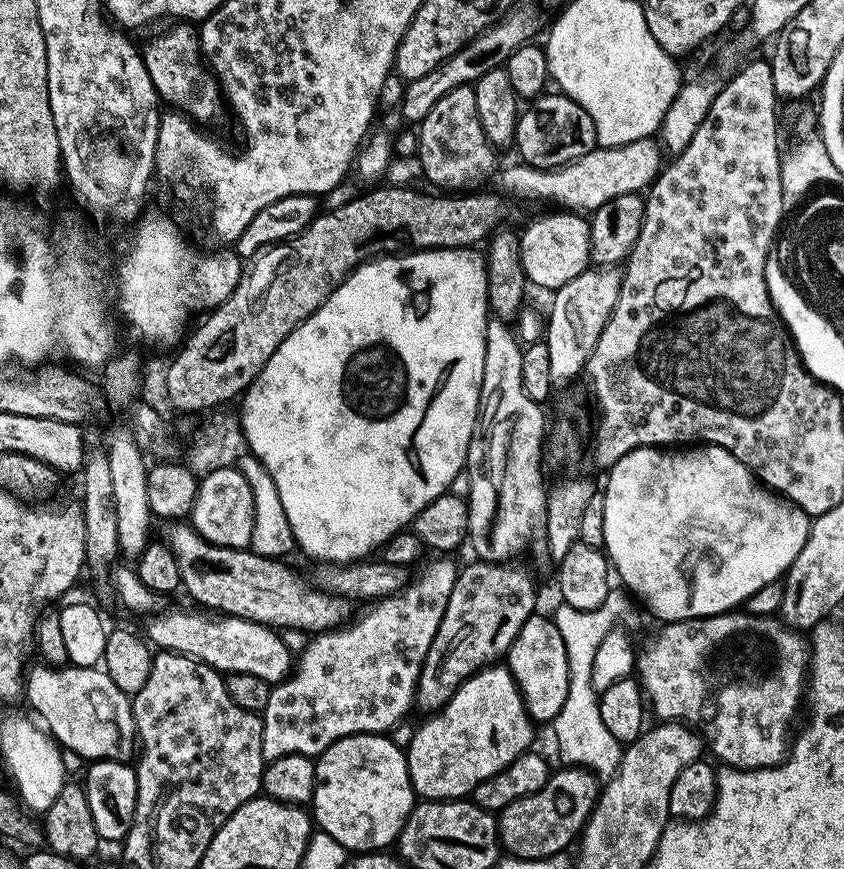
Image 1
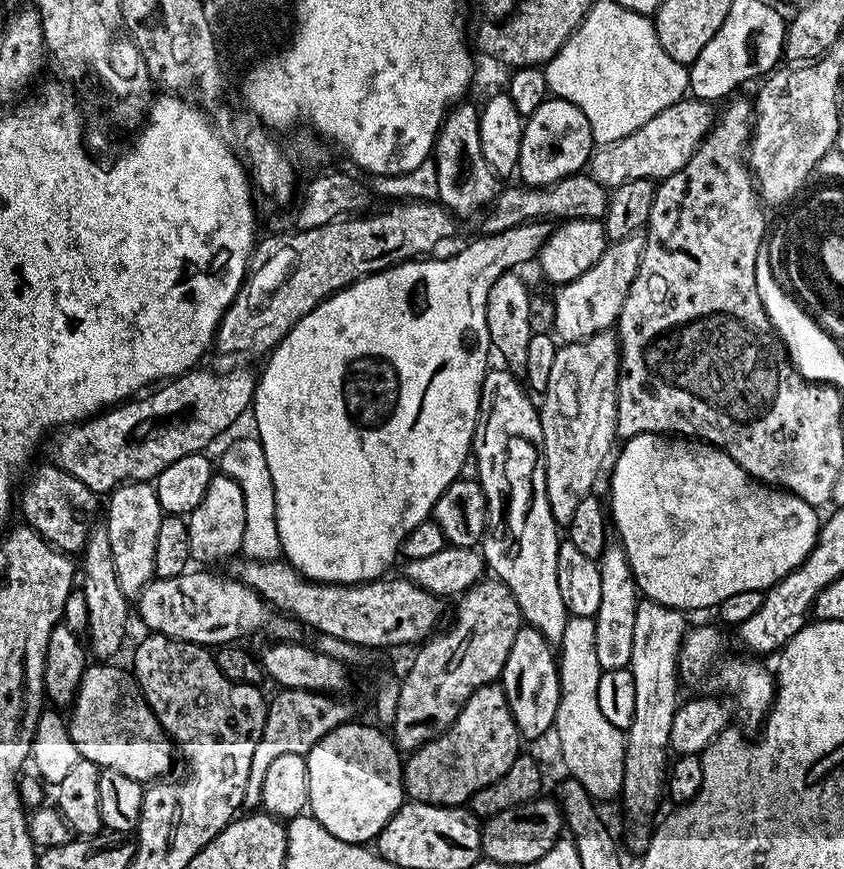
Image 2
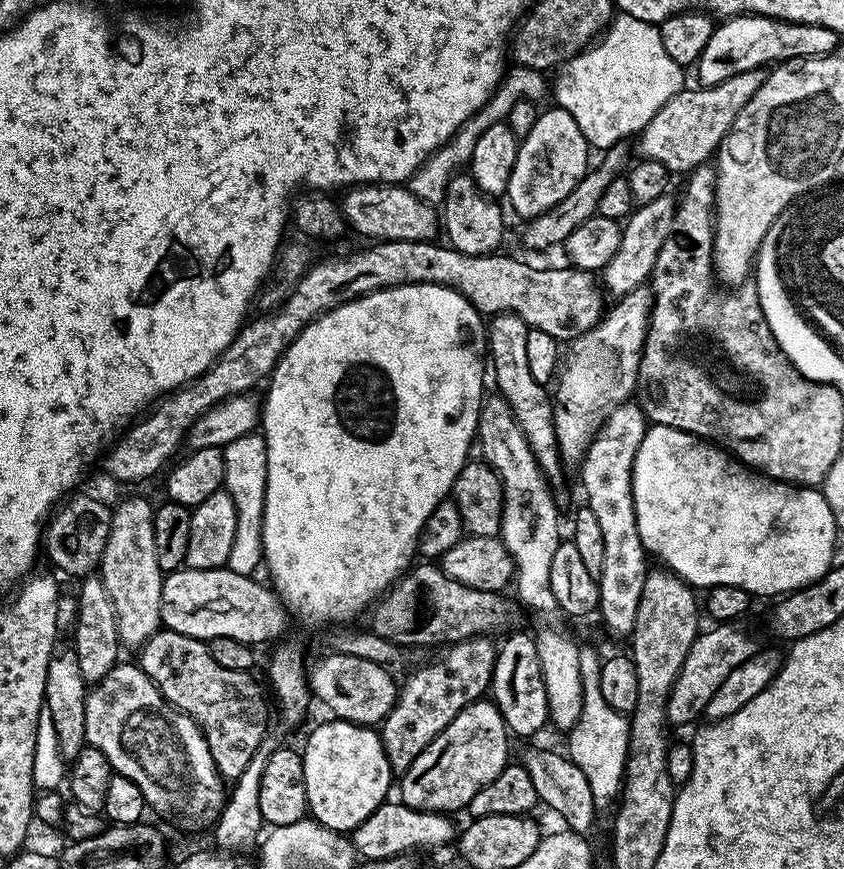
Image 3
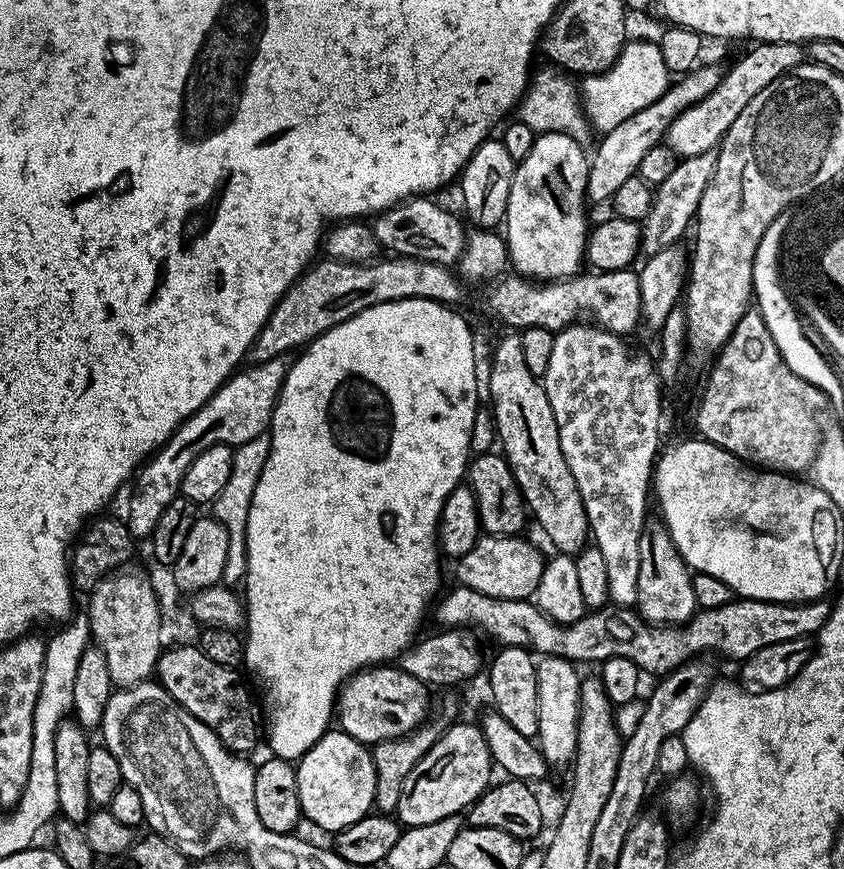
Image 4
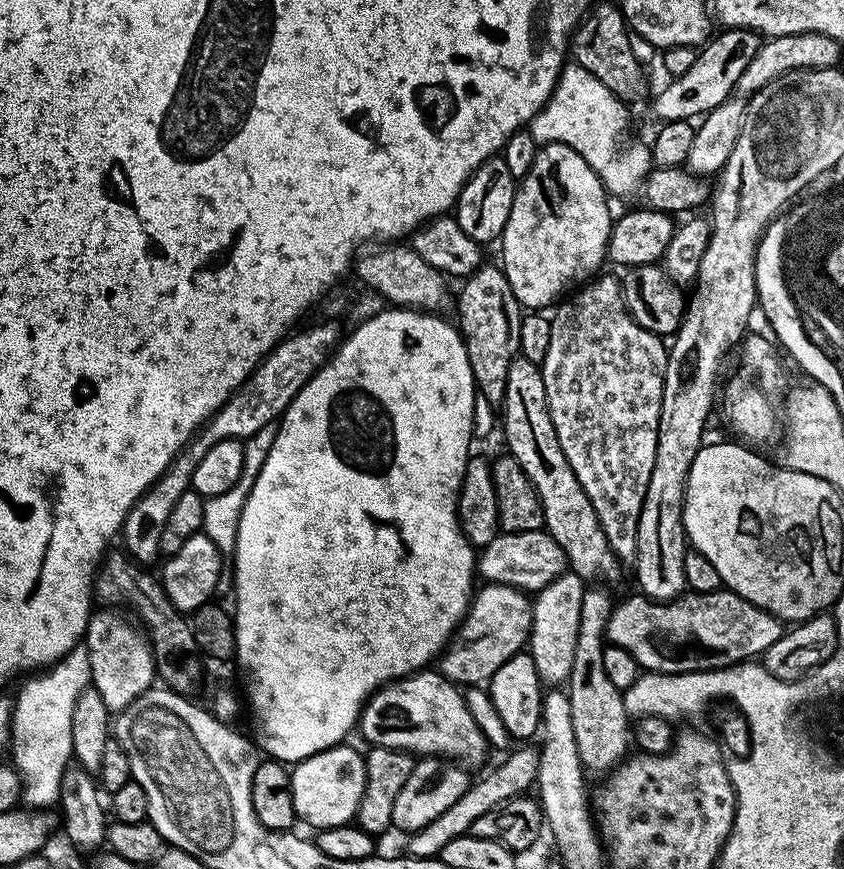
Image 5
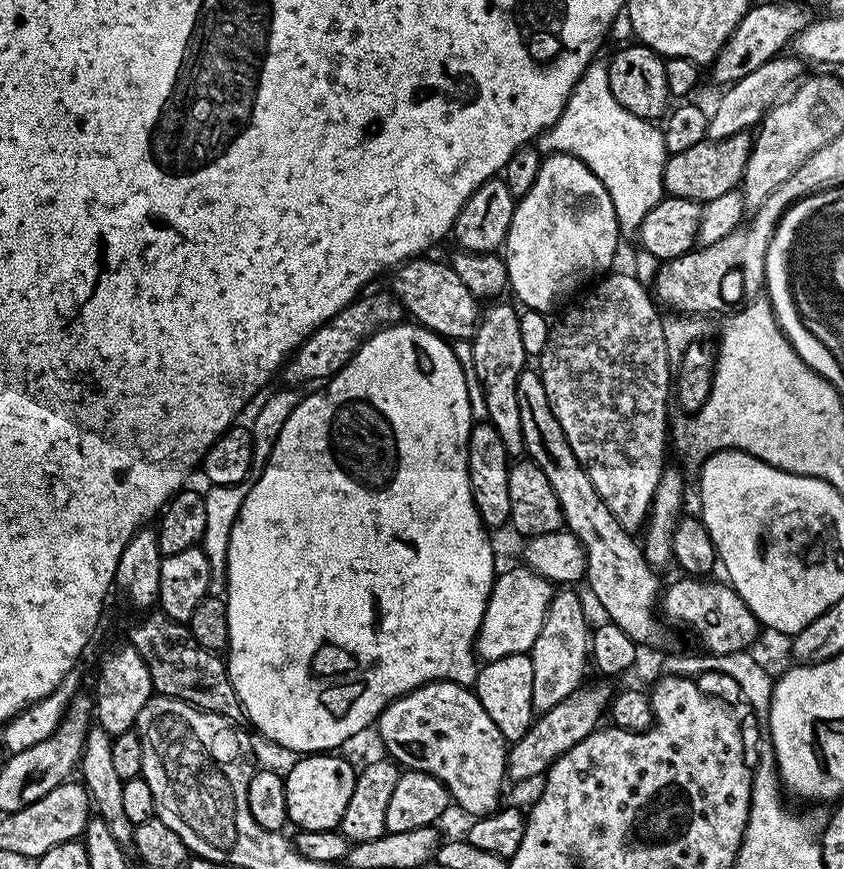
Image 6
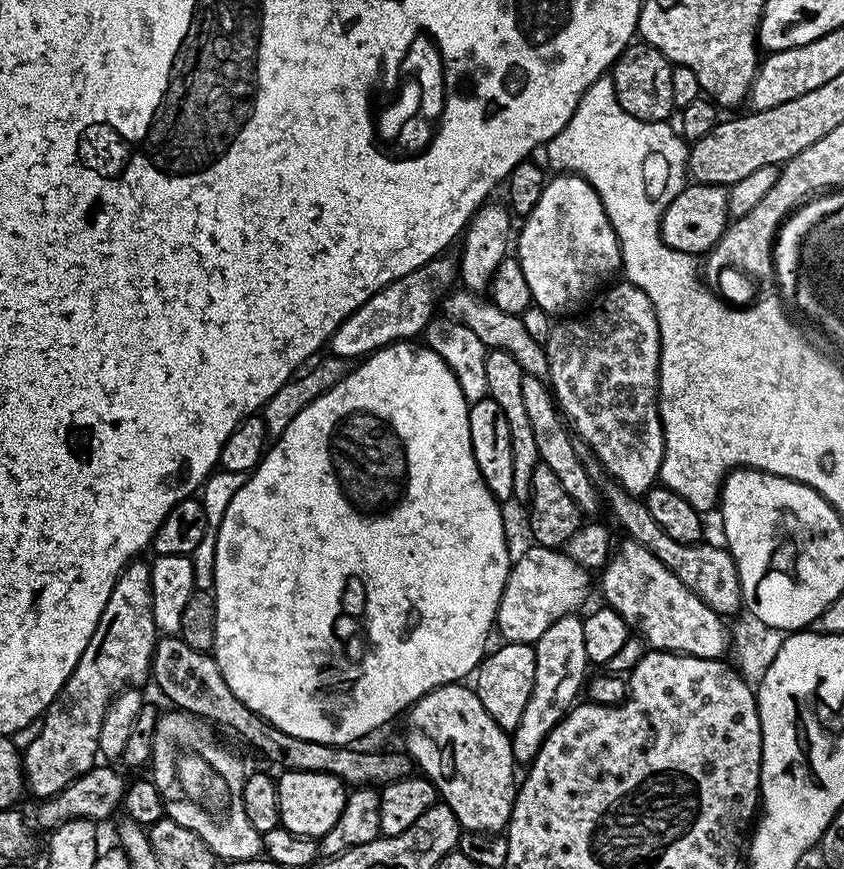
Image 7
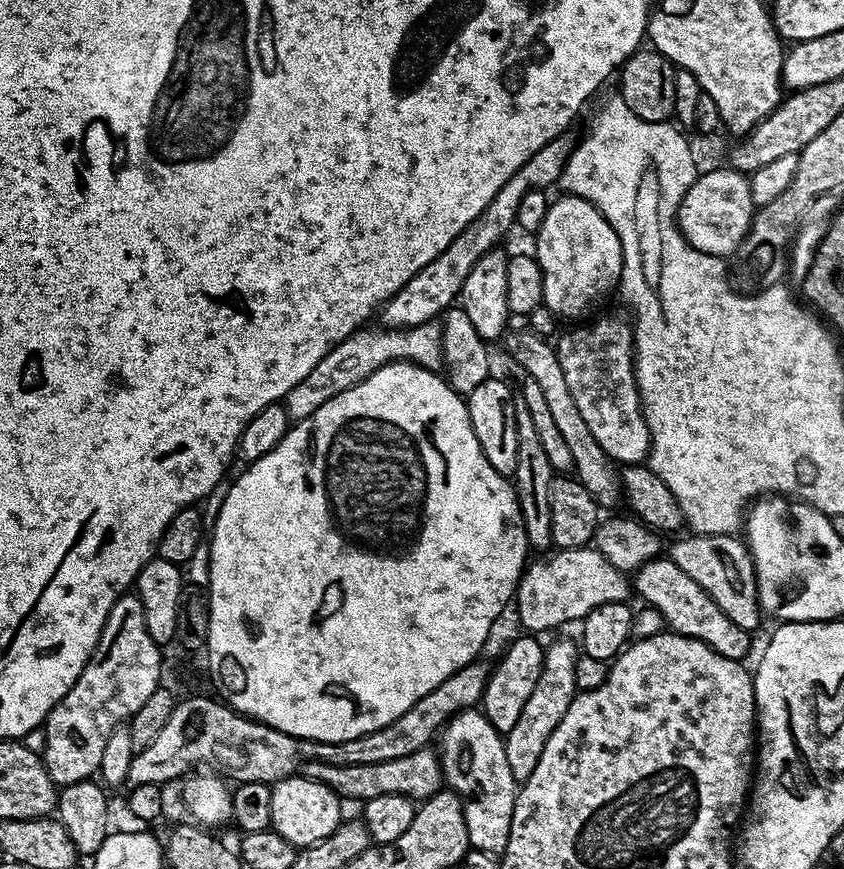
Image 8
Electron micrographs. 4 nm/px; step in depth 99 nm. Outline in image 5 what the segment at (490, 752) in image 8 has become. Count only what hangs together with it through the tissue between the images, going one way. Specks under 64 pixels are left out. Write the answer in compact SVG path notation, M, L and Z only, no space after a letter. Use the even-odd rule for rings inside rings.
M439 670L414 672L374 692L360 712L358 732L369 740L369 745L378 748L397 748L400 752L411 752L420 758L447 758L464 766L482 763L484 755L490 752L487 738L467 709L463 691Z

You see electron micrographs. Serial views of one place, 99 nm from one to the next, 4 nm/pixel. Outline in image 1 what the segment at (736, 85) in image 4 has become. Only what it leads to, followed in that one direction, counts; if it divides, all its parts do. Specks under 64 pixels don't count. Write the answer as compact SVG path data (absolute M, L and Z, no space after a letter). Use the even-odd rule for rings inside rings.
M647 138L630 142L626 146L597 146L574 158L569 164L559 164L556 168L536 168L533 164L515 162L509 168L501 167L495 173L495 187L509 197L549 200L552 203L549 205L577 214L591 214L598 206L602 206L602 202L610 202L610 198L616 198L618 194L643 193L661 171L660 152L662 153L661 145L655 139Z

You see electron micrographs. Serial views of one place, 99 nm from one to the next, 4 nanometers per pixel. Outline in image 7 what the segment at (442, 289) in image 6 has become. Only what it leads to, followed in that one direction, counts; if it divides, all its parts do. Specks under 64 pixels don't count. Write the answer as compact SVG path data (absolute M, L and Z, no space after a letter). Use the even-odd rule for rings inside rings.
M465 288L455 289L447 293L443 299L443 315L460 322L466 328L470 328L482 340L488 350L509 352L514 358L514 362L518 362L518 366L522 366L525 376L547 377L548 355L544 352L544 346L534 342L534 338L526 331L526 326L522 325L520 317L498 310L491 301L484 300L482 302L480 300L483 299Z

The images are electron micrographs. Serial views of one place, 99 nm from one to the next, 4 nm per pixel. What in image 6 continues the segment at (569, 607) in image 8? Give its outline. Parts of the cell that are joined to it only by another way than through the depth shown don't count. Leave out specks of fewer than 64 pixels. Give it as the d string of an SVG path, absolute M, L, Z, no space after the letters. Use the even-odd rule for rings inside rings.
M518 564L506 571L503 569L497 575L488 595L482 626L476 635L475 653L486 662L509 657L510 654L531 653L553 595L552 581L539 576L533 568Z

